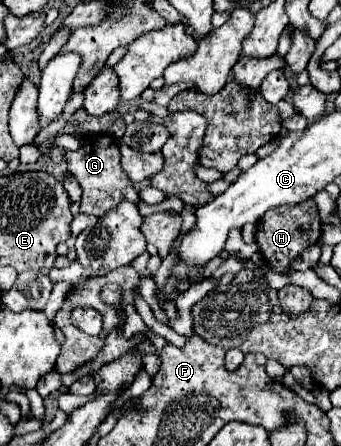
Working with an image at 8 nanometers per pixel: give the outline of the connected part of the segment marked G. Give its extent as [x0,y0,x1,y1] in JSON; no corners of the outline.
[64,134,184,218]

